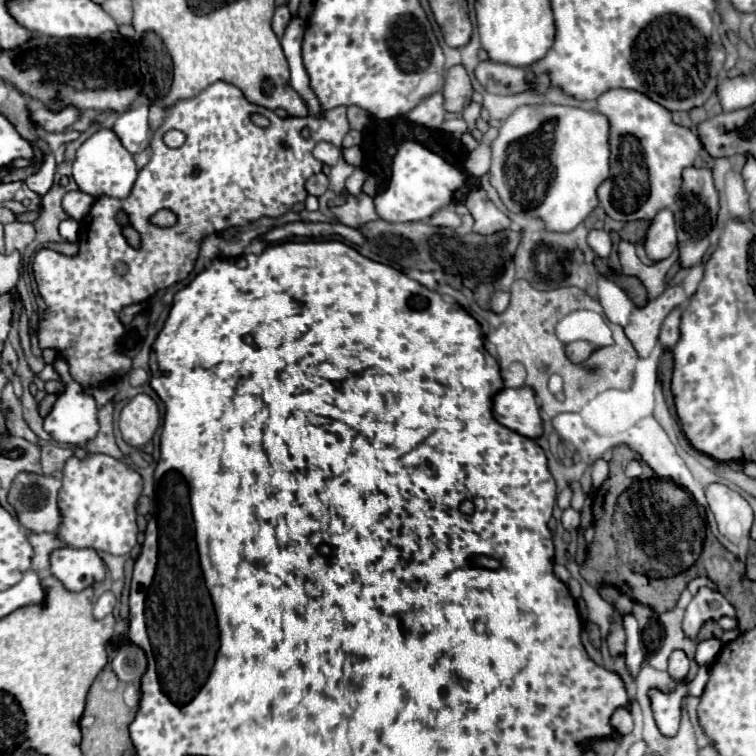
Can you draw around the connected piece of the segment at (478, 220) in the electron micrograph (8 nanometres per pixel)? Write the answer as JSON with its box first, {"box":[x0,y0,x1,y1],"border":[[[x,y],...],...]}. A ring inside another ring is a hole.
{"box":[466,187,510,235],"border":[[[482,187],[472,189],[468,193],[466,207],[468,207],[470,215],[474,217],[472,231],[476,231],[480,235],[490,235],[490,233],[510,227],[510,219],[500,209],[494,207],[494,203],[486,197],[486,191]]]}

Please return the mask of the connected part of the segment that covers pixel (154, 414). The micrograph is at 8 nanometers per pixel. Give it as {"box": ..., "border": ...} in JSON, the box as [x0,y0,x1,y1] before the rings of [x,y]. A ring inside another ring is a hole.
{"box":[120,393,160,447],"border":[[[144,393],[132,397],[120,411],[120,431],[128,445],[142,447],[156,433],[160,423],[158,405]]]}

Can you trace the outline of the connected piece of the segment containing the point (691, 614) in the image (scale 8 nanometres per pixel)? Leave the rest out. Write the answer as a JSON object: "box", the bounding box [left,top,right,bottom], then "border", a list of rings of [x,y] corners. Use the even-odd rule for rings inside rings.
{"box":[684,587,736,639],"border":[[[700,587],[698,593],[692,597],[690,605],[686,607],[684,633],[694,639],[698,635],[700,627],[708,619],[720,619],[724,615],[728,615],[728,617],[736,615],[734,607],[724,599],[724,595],[720,595],[720,591],[714,591],[710,587]]]}

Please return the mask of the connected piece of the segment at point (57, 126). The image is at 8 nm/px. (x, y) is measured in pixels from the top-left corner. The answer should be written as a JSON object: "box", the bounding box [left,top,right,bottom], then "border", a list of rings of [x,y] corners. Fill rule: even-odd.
{"box":[28,101,82,131],"border":[[[30,101],[28,107],[32,111],[32,121],[44,131],[64,131],[74,121],[78,121],[80,113],[82,113],[78,107],[72,107],[72,105],[68,105],[60,111],[50,111],[38,101]]]}

